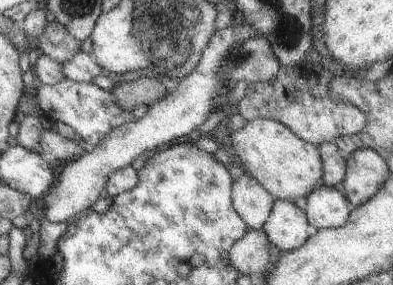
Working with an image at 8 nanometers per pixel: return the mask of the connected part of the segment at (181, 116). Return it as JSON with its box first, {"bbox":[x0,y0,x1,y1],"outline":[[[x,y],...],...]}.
{"bbox":[36,23,255,222],"outline":[[[232,23],[214,31],[203,48],[196,67],[178,80],[174,90],[168,91],[162,99],[148,107],[141,118],[110,130],[94,147],[85,148],[85,152],[78,157],[60,164],[55,184],[43,196],[42,216],[39,214],[36,221],[43,217],[49,222],[63,222],[79,214],[81,210],[87,210],[98,199],[111,172],[129,165],[136,156],[150,154],[167,142],[173,142],[197,128],[213,110],[213,98],[224,91],[221,86],[226,78],[222,71],[222,62],[228,55],[229,48],[255,35],[255,29],[247,23]]]}

